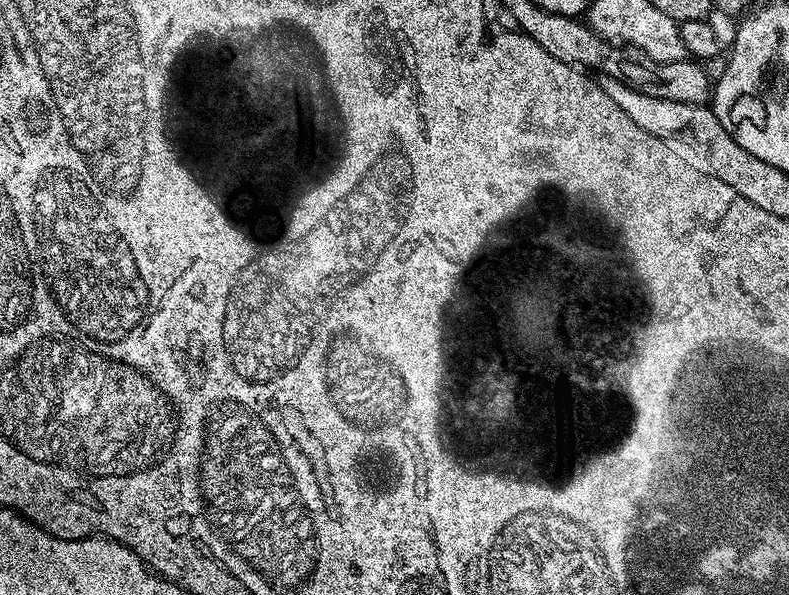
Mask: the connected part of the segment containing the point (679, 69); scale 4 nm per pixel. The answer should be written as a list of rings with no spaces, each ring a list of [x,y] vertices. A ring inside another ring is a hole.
[[[620,46],[616,52],[608,52],[608,60],[584,60],[580,68],[614,78],[628,88],[650,94],[654,98],[670,98],[674,102],[703,105],[707,105],[710,100],[710,80],[708,84],[708,76],[704,73],[705,65],[692,58],[659,64],[642,52]]]

